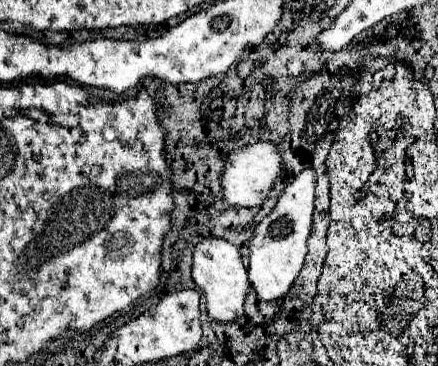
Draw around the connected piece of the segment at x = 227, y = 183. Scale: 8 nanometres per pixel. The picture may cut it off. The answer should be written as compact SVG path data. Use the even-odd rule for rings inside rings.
M257 142L251 146L237 148L235 152L227 154L225 168L221 174L221 188L223 188L223 198L231 206L259 206L267 194L271 192L275 178L281 174L281 156L275 150L273 142Z

